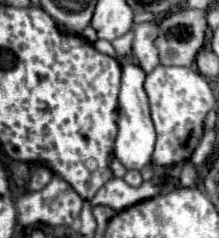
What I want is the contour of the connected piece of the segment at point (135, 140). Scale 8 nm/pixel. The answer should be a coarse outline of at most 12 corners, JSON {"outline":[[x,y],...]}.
{"outline":[[123,65],[115,157],[141,171],[155,127],[145,73]]}

